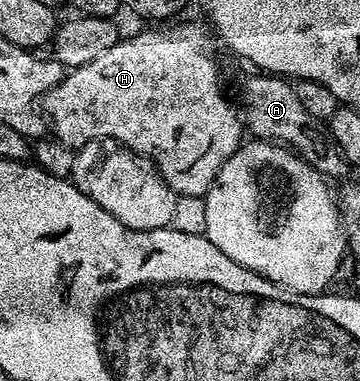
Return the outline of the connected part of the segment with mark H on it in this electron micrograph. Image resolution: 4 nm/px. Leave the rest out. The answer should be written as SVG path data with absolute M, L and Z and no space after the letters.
M177 25L169 37L149 27L138 37L129 37L126 41L119 39L115 47L103 51L99 59L68 70L63 80L43 98L43 113L51 126L52 136L74 151L95 139L115 139L131 152L148 157L178 197L204 197L223 163L227 163L229 156L242 144L243 121L221 86L221 69L213 54L214 38L202 25Z

